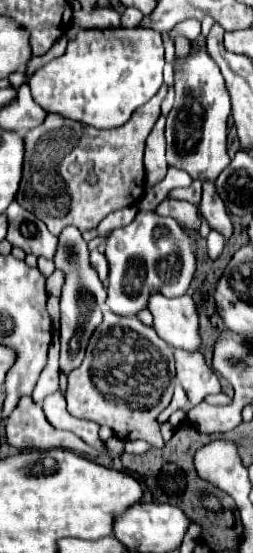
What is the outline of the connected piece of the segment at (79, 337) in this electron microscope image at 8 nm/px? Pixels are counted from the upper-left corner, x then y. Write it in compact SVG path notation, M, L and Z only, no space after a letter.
M68 226L58 238L58 252L54 258L56 268L66 272L66 284L62 288L60 298L60 372L68 376L74 368L78 368L84 360L86 344L94 332L94 328L102 322L102 304L106 300L106 290L98 280L98 274L88 264L88 244L84 242L78 228Z

